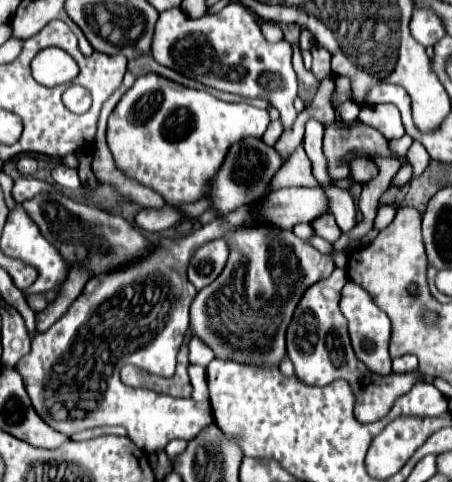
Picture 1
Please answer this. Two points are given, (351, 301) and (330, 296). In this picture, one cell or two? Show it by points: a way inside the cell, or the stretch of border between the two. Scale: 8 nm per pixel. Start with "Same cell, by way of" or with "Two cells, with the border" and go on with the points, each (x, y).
Two cells, with the border (349, 279), (346, 282), (345, 287), (343, 287), (339, 305), (342, 314), (344, 314), (344, 316), (347, 318), (351, 343), (354, 352), (357, 356)

